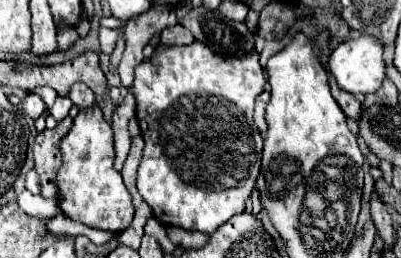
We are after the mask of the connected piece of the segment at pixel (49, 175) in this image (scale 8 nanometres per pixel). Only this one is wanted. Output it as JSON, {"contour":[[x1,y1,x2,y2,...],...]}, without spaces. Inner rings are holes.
{"contour":[[66,118,56,124,54,130,44,130,36,136,34,142,34,170,42,180,42,196,44,198,58,198,58,186,54,182,60,166,62,166,62,152,60,142,68,134,72,126,72,118]]}

